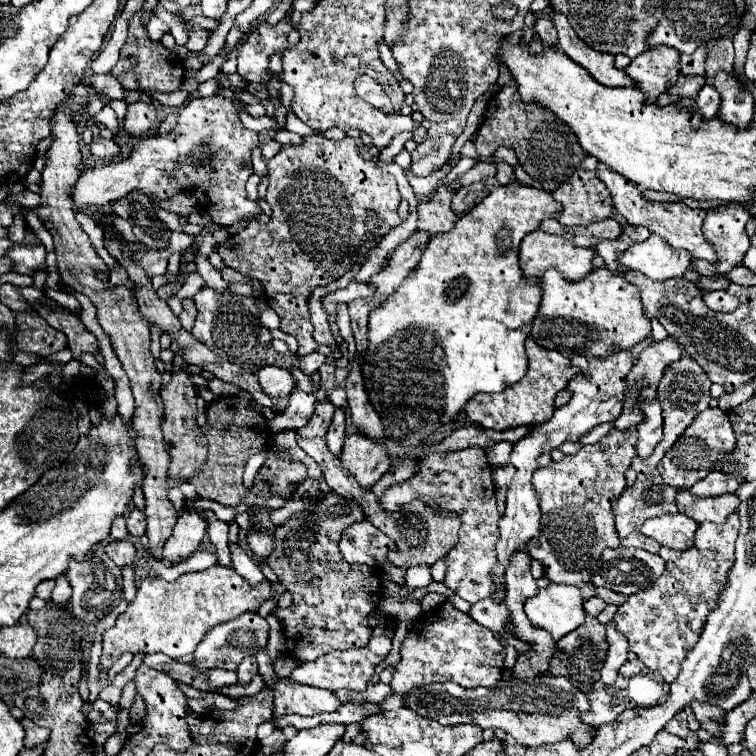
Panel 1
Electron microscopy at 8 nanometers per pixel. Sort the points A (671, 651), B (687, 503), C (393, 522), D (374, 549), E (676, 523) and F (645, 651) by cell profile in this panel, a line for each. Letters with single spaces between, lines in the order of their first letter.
A F
B
C
D
E

